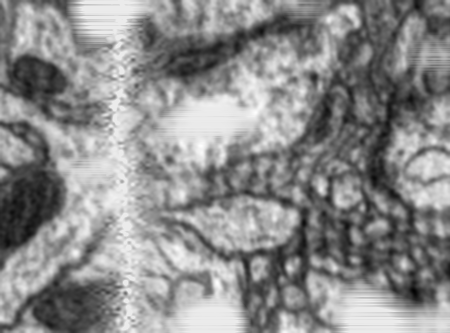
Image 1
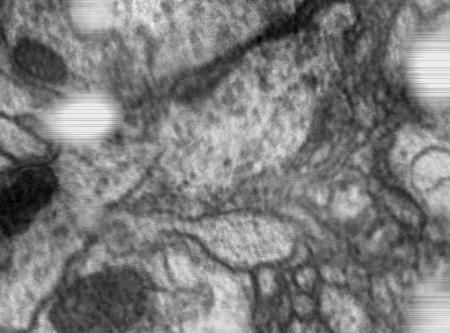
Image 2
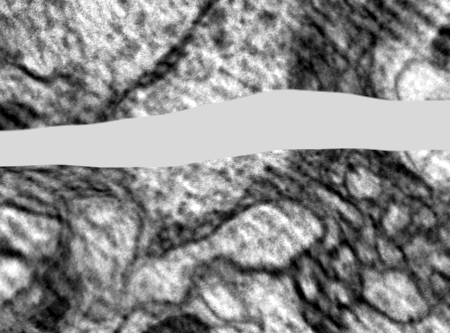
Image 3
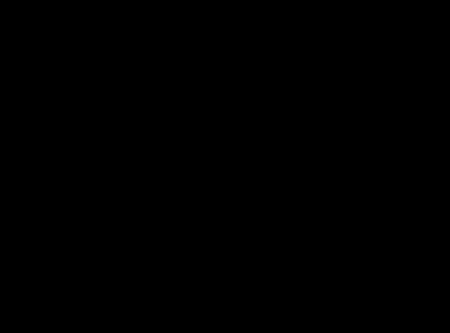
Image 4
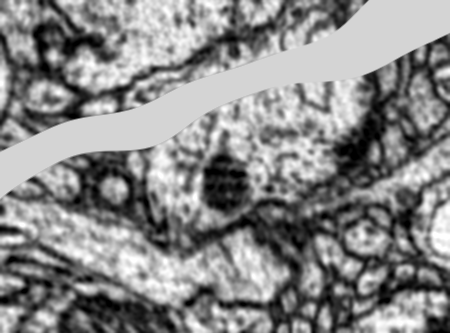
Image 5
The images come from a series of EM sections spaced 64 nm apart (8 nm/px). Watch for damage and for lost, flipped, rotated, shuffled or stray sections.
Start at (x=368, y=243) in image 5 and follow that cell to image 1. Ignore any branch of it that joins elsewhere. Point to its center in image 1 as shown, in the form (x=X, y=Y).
(x=347, y=195)

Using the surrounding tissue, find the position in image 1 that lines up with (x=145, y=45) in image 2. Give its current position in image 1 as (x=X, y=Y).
(x=146, y=33)

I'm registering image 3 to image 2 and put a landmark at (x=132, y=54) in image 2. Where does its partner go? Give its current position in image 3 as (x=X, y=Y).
(x=95, y=74)

